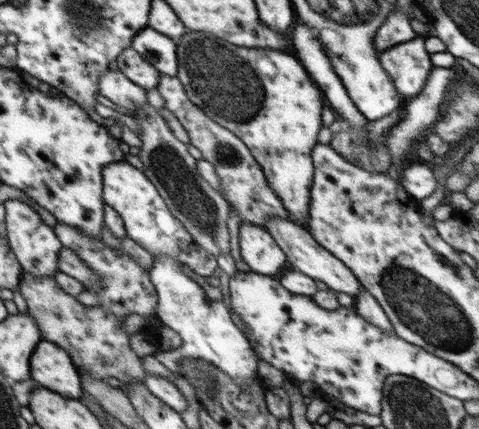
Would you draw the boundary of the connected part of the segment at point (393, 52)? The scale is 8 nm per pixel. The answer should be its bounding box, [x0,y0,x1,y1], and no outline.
[380,35,434,98]

